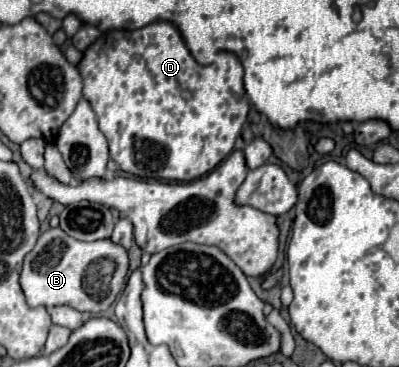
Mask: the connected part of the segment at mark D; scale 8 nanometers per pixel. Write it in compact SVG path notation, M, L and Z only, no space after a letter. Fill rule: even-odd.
M153 22L145 28L139 28L139 30L111 30L111 32L105 32L101 34L85 52L83 52L83 60L79 62L79 72L81 72L81 78L85 82L85 88L83 88L83 98L87 98L97 114L97 120L99 120L99 130L105 134L107 142L109 142L109 152L111 152L111 158L115 160L115 164L127 172L127 174L133 174L133 176L139 176L139 178L151 178L151 180L177 180L177 182L191 182L203 174L207 174L209 170L213 170L225 156L229 156L233 152L233 146L235 146L235 140L239 136L239 130L241 126L245 124L247 120L247 112L249 112L249 98L247 98L247 92L243 88L243 66L239 62L239 58L233 54L233 52L219 52L213 60L213 64L199 64L191 52L187 50L185 42L183 42L183 36L179 34L177 26L171 24L171 22ZM183 92L189 92L191 96L189 98L183 98Z

